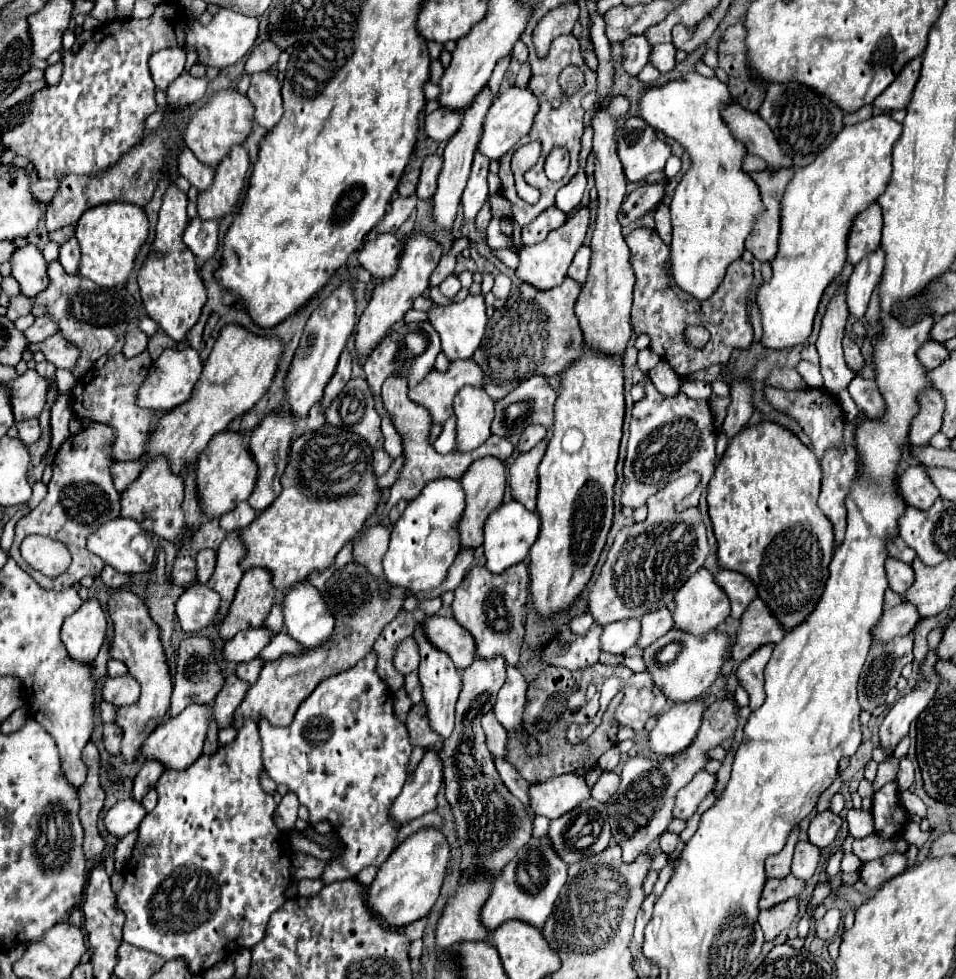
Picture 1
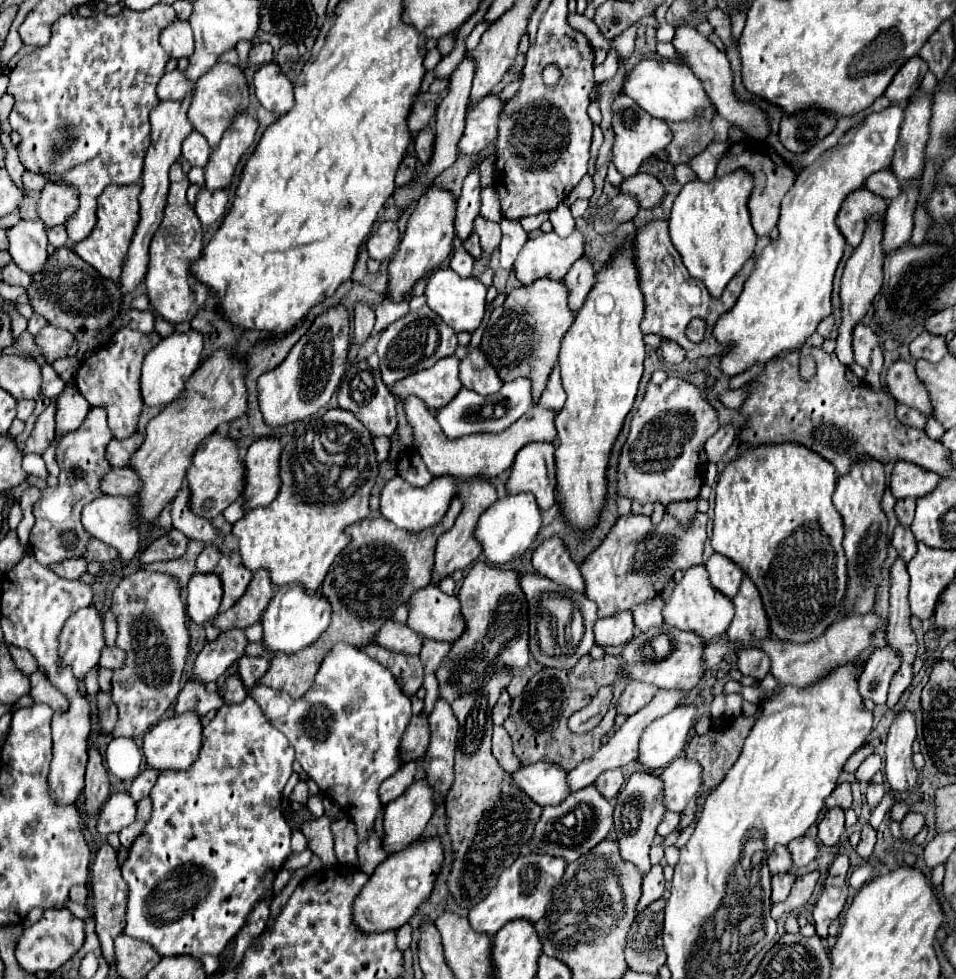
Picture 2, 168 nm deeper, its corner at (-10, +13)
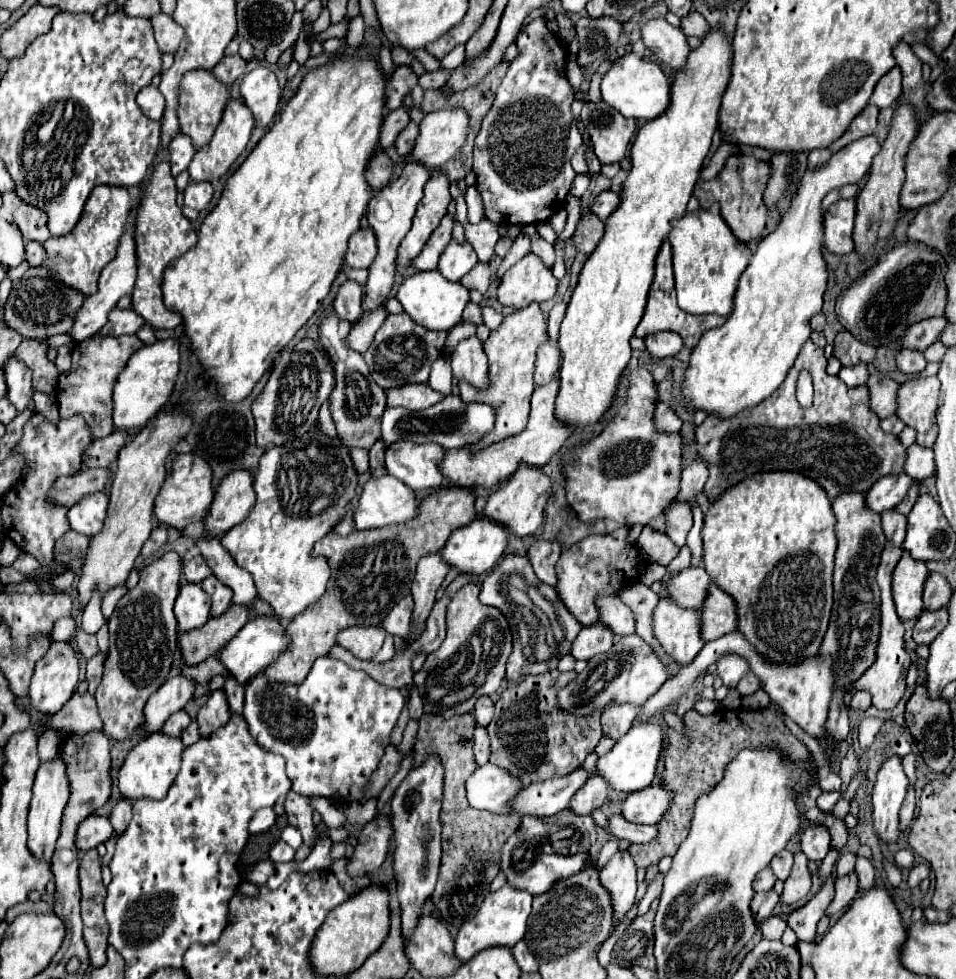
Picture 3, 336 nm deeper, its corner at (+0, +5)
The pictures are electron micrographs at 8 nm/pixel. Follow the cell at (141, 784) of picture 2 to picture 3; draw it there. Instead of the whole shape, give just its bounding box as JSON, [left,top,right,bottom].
[111,801,131,835]

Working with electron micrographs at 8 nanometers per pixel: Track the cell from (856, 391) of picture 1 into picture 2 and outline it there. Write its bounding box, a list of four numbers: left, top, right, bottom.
[897,403,927,431]

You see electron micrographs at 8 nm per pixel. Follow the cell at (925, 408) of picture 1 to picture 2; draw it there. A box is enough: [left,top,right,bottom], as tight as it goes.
[887,361,929,405]

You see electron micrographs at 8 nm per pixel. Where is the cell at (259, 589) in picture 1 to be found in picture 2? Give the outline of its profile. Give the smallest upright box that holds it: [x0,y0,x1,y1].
[213,569,275,631]

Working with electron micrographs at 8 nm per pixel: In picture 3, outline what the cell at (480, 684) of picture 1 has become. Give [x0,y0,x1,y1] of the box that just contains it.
[413,713,521,913]

